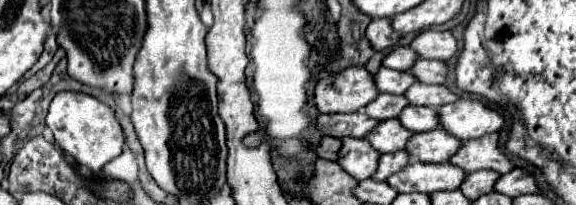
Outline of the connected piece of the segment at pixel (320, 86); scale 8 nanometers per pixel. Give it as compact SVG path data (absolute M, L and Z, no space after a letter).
M359 66L327 74L315 86L315 106L319 112L357 112L375 98L373 76Z

